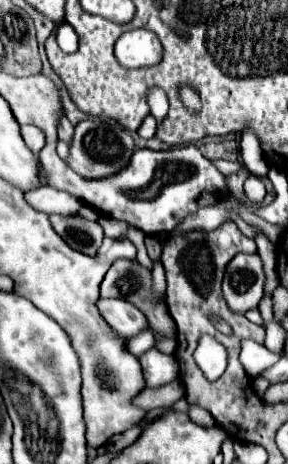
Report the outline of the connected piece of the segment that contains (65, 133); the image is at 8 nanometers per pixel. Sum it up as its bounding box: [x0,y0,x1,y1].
[59,117,73,145]

